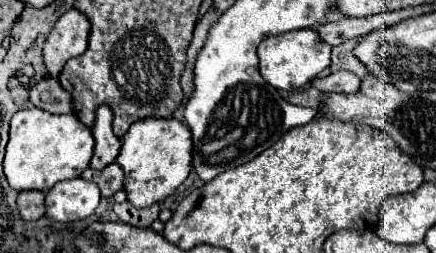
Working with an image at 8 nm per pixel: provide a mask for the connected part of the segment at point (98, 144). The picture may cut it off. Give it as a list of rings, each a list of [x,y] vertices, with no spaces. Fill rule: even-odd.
[[[108,105],[96,109],[96,121],[91,132],[95,145],[89,166],[100,170],[116,160],[122,146],[121,140],[112,133],[112,109],[108,109]]]

